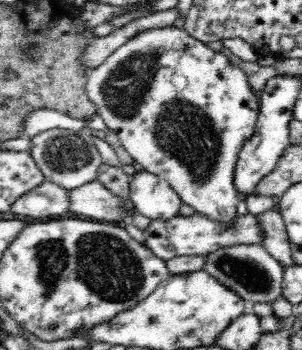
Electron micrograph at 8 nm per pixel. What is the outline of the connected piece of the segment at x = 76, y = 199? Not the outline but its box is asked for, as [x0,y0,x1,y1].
[69,180,130,224]

